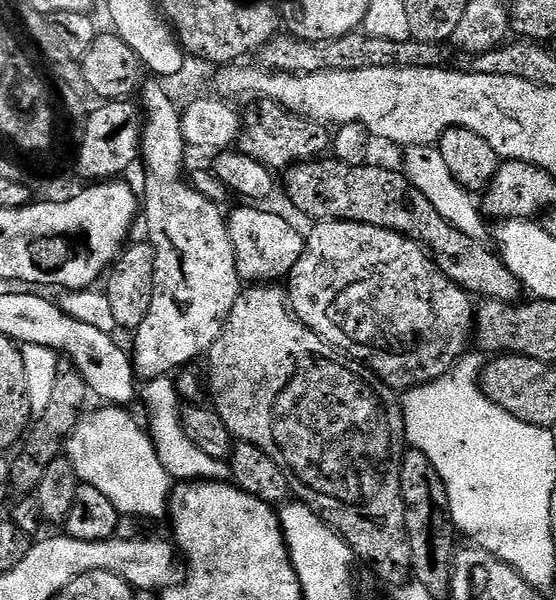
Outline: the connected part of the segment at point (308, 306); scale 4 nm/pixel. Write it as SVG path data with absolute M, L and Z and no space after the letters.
M331 220L321 221L317 226L320 227L312 235L310 233L307 235L305 250L302 252L301 259L298 260L297 266L293 268L286 282L288 284L288 286L286 285L288 301L292 313L295 314L299 322L308 326L319 338L329 342L337 350L375 370L378 377L397 392L407 392L413 390L415 386L424 386L427 382L436 382L439 378L443 378L445 374L451 374L454 367L459 363L456 361L464 354L464 345L468 341L471 343L474 338L477 307L472 306L473 295L461 286L454 285L436 266L435 261L425 253L419 242L415 242L412 238L405 238L403 234L396 230L378 228L361 222L334 222Z

